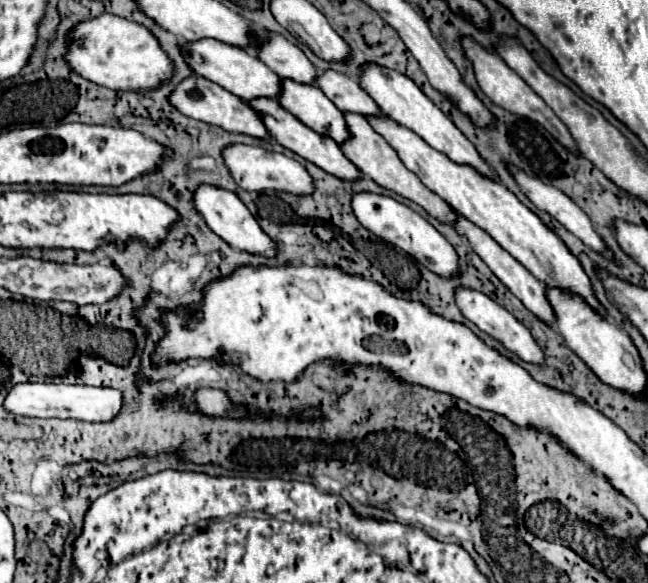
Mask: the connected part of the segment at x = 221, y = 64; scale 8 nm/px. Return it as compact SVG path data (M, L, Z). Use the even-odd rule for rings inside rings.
M205 39L205 41L185 43L185 45L181 45L181 49L183 49L185 63L197 77L205 77L245 101L255 99L255 97L275 99L281 91L281 77L275 75L265 63L261 63L255 55L251 55L249 51L245 51L241 47L225 45L223 41Z

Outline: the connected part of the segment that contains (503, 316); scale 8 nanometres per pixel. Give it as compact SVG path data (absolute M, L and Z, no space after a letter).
M455 287L455 301L457 301L457 307L461 309L461 313L473 321L481 331L489 333L493 339L497 339L499 343L503 343L509 351L517 353L523 361L529 361L529 363L543 363L543 351L541 347L535 343L535 339L531 337L529 329L525 325L521 325L505 307L501 307L499 303L495 303L491 297L487 297L485 293L481 291L475 291L475 289L469 289L469 287Z

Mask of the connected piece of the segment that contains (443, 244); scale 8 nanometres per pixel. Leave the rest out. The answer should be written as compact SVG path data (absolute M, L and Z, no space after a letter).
M353 193L351 209L353 209L355 217L361 221L361 225L365 229L369 229L371 233L379 235L387 243L403 249L405 253L409 253L415 261L419 261L429 271L433 271L437 275L443 275L443 277L459 275L457 253L451 247L451 243L429 221L425 221L419 213L415 213L411 207L407 207L407 205L395 201L393 197L387 197L387 195Z

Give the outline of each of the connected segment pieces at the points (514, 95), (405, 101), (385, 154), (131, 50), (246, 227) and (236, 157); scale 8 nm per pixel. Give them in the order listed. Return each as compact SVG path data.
M461 37L461 49L463 49L465 57L473 63L475 79L477 79L481 91L483 91L495 105L503 107L503 109L509 111L509 113L515 113L515 115L521 115L521 117L527 117L527 119L531 119L531 121L541 123L563 147L567 147L571 153L579 153L579 151L577 151L577 145L575 145L571 133L567 131L567 127L563 125L563 121L547 107L547 103L545 103L513 69L509 69L509 67L505 65L505 61L503 61L497 53L487 51L487 47L479 45L479 43L477 43L475 39L471 39L471 37Z
M363 65L361 67L361 83L359 85L377 103L377 107L383 111L383 115L387 115L387 117L395 119L397 123L401 123L403 127L415 131L423 141L427 141L437 151L445 153L449 159L453 159L453 161L457 161L461 165L471 165L479 173L499 181L499 177L495 177L491 173L487 163L479 157L477 149L469 143L469 139L453 125L453 121L439 107L433 105L433 101L409 77L405 77L399 71L385 69L383 65Z
M343 113L343 117L345 117L345 123L349 125L349 133L353 133L353 137L349 137L349 141L345 141L345 145L339 145L339 147L341 147L341 151L345 153L345 157L347 157L363 175L371 177L371 179L373 179L375 183L379 183L381 187L391 189L391 191L399 193L401 197L405 197L405 199L409 199L409 201L419 203L427 213L433 213L439 221L453 225L455 213L451 211L449 203L445 203L439 195L435 195L433 191L429 191L429 189L419 181L419 177L417 177L415 173L411 173L411 171L401 163L401 159L397 157L397 153L389 147L389 143L387 143L381 135L377 135L377 133L371 129L371 125L367 123L367 119L365 119L363 115L357 115L357 113Z
M103 13L71 27L65 61L81 77L117 91L147 91L157 87L159 81L167 81L173 73L169 57L151 31L111 13Z
M201 183L193 191L193 203L195 203L195 209L199 211L199 215L209 225L209 229L213 233L217 233L223 241L227 241L231 247L235 247L239 251L259 253L259 255L265 255L265 257L273 257L275 255L275 245L273 245L271 237L263 233L263 229L259 227L255 217L249 213L249 209L241 203L241 199L233 191Z
M237 143L237 145L227 145L221 151L221 155L223 155L223 161L225 161L231 177L245 191L277 189L277 191L287 191L287 193L293 193L293 195L313 193L313 181L311 181L309 173L305 171L305 167L299 165L295 159L283 155L283 153L267 151L267 149L255 147L255 145L239 145Z

